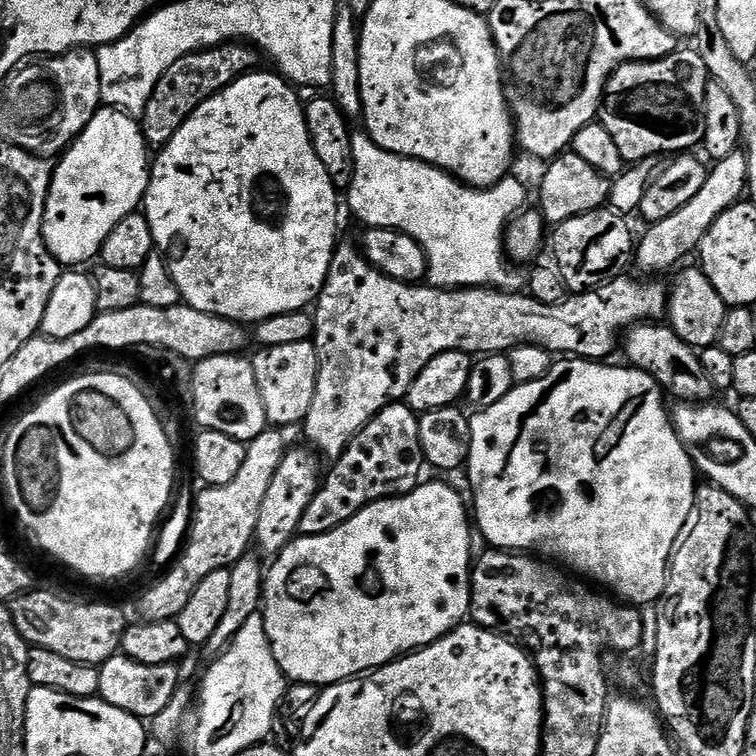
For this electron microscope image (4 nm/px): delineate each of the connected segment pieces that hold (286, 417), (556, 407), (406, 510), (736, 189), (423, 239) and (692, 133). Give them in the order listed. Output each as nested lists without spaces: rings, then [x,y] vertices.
[[[312,340],[293,342],[291,346],[274,346],[260,348],[257,356],[251,357],[254,366],[254,378],[258,378],[258,394],[262,394],[262,406],[266,406],[266,418],[269,425],[280,430],[288,430],[291,424],[303,425],[306,414],[314,402],[314,390],[318,382],[318,366],[320,359],[316,353],[316,346]]]
[[[579,358],[557,359],[545,376],[525,384],[516,384],[510,390],[510,394],[502,398],[502,402],[494,402],[494,406],[477,411],[476,416],[471,417],[472,441],[466,473],[468,472],[468,484],[472,487],[473,501],[471,500],[471,503],[474,505],[474,524],[479,535],[481,532],[492,543],[489,545],[493,549],[535,550],[537,553],[547,554],[553,561],[563,562],[565,565],[573,564],[577,568],[575,569],[577,573],[585,572],[585,574],[580,573],[585,577],[593,576],[594,579],[608,584],[607,591],[629,605],[652,606],[664,595],[672,554],[685,535],[696,511],[698,469],[692,462],[692,455],[680,441],[676,427],[672,425],[669,405],[664,405],[666,393],[660,387],[659,382],[649,372],[643,372],[641,368],[631,366],[611,368],[610,365],[611,363],[608,362]]]
[[[440,480],[434,481],[433,484],[421,482],[416,485],[416,489],[413,492],[408,492],[405,496],[392,496],[388,500],[375,500],[374,503],[365,506],[361,512],[354,514],[354,518],[342,522],[342,526],[338,526],[326,534],[318,534],[317,536],[297,535],[292,543],[286,545],[284,549],[280,551],[279,556],[271,561],[270,567],[267,569],[264,577],[264,599],[262,601],[262,615],[264,617],[264,625],[266,626],[266,634],[270,638],[270,646],[274,650],[274,658],[278,662],[280,669],[284,671],[285,677],[287,677],[289,681],[297,684],[314,684],[317,686],[339,684],[341,680],[351,680],[359,677],[361,674],[371,673],[375,669],[382,668],[386,664],[400,659],[401,656],[407,653],[425,648],[427,644],[432,644],[435,640],[441,640],[441,638],[447,636],[452,629],[459,628],[461,624],[465,623],[466,617],[469,615],[472,607],[472,569],[474,567],[474,555],[472,556],[472,532],[474,536],[474,524],[470,519],[470,508],[466,500],[465,504],[466,505],[464,505],[463,498],[460,497],[450,485],[443,484]]]
[[[743,151],[731,152],[726,158],[715,161],[706,178],[706,186],[698,190],[695,198],[690,198],[690,202],[686,202],[682,210],[670,214],[670,218],[662,218],[662,222],[645,227],[644,237],[641,240],[639,237],[634,248],[635,267],[640,267],[644,272],[671,273],[679,260],[686,259],[691,252],[693,255],[699,249],[702,238],[711,230],[719,216],[735,204],[741,203],[747,187],[746,158]]]
[[[356,138],[352,141],[354,178],[346,190],[346,208],[353,212],[368,228],[392,228],[404,232],[422,246],[428,259],[427,283],[433,288],[498,288],[516,290],[521,287],[522,276],[515,272],[505,253],[505,229],[528,203],[528,192],[512,174],[493,184],[491,188],[472,188],[455,176],[448,175],[432,164],[396,156],[379,148],[374,141]]]
[[[677,50],[660,60],[641,60],[630,64],[621,64],[613,72],[604,87],[604,97],[600,99],[598,123],[610,130],[610,138],[614,138],[618,146],[618,154],[622,154],[625,162],[648,162],[659,152],[668,154],[684,154],[689,150],[699,149],[706,134],[706,86],[710,82],[706,62],[695,50]]]

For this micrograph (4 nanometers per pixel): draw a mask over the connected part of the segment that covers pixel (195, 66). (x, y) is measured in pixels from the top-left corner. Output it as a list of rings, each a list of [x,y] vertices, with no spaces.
[[[243,43],[220,44],[216,48],[203,48],[200,52],[186,54],[186,58],[178,58],[162,78],[158,78],[158,86],[154,86],[154,94],[150,94],[150,102],[146,102],[146,110],[139,117],[140,131],[144,133],[144,143],[149,149],[165,148],[182,130],[182,126],[214,94],[221,92],[226,86],[233,84],[240,76],[246,76],[257,67],[257,49]]]

